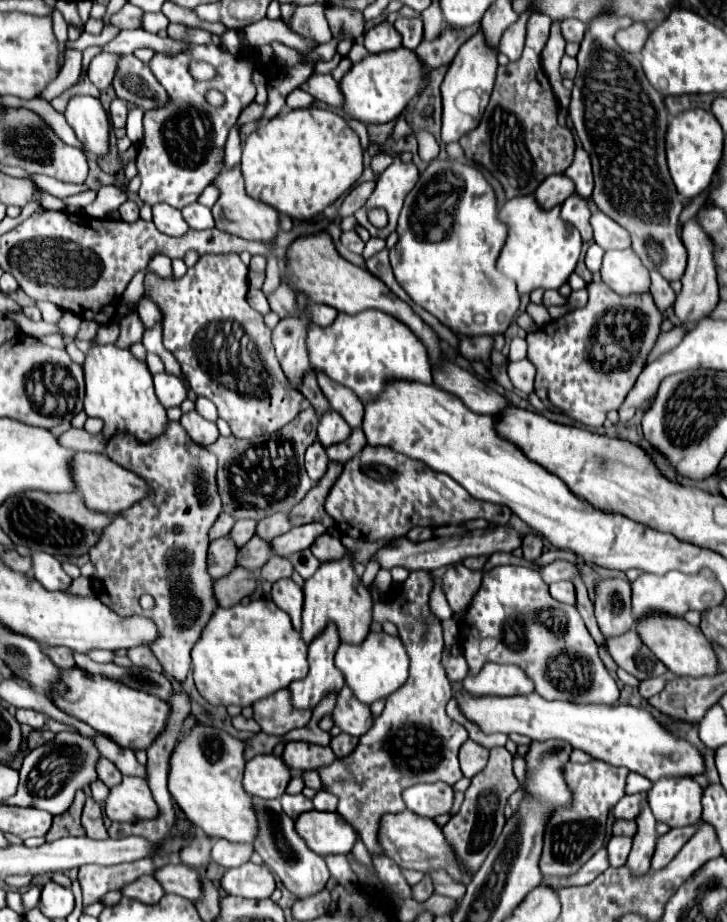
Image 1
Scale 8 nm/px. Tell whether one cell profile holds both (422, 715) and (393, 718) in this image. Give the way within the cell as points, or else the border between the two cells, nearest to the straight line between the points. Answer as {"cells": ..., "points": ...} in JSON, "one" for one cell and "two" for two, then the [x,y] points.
{"cells":"one","points":[[408,721]]}

